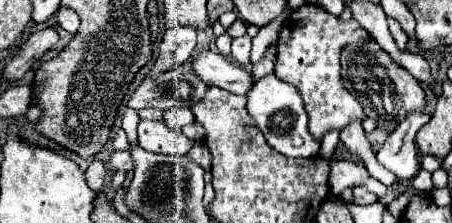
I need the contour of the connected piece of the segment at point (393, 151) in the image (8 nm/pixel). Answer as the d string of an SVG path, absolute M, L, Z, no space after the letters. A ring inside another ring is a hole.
M426 104L422 112L412 112L406 116L406 120L388 136L384 146L378 150L376 158L378 162L390 170L398 182L406 182L416 176L420 170L420 160L418 160L418 148L416 148L416 132L420 126L424 126L430 116L432 116L432 106Z

